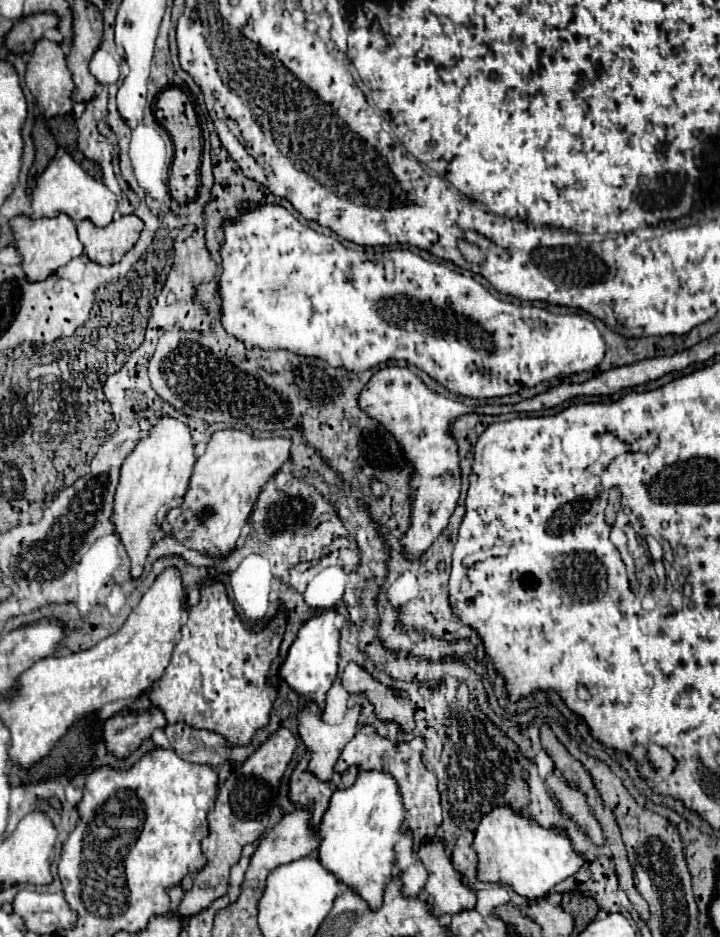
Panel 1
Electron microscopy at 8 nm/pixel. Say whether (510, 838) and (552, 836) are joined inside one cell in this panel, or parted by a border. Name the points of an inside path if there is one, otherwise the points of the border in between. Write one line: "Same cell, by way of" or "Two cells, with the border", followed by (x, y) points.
Same cell, by way of (531, 843)

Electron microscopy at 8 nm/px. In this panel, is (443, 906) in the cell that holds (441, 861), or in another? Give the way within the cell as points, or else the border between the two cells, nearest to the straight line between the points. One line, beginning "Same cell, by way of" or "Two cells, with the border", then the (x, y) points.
Same cell, by way of (449, 899)

